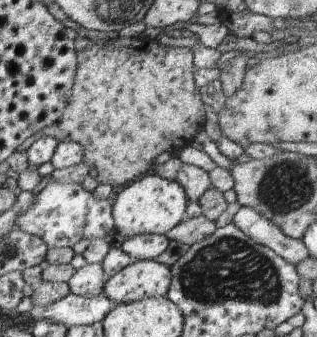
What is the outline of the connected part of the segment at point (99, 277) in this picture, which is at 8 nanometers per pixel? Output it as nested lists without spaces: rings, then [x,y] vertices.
[[[88,263],[75,271],[69,280],[69,290],[75,296],[97,298],[103,293],[108,276],[103,270],[102,263]]]

